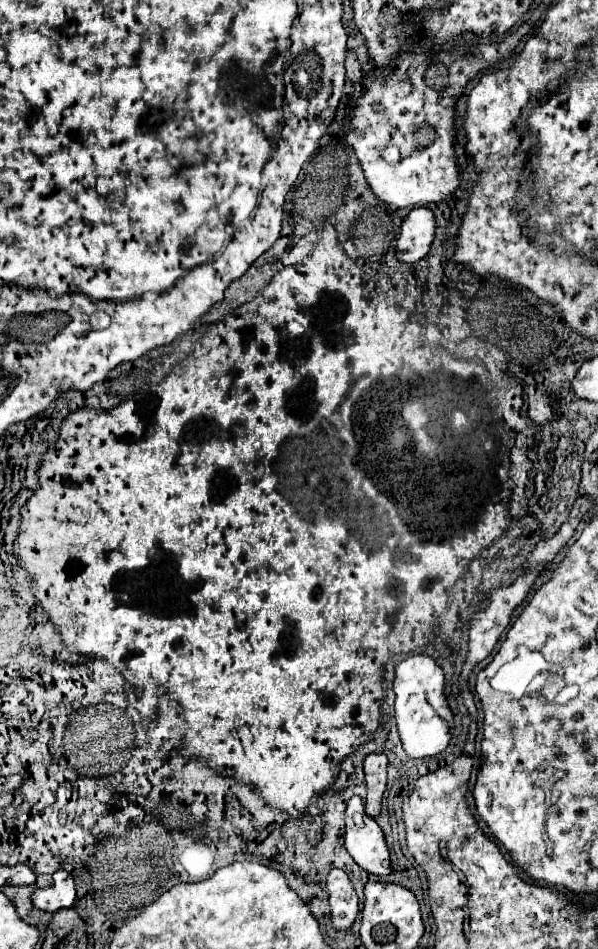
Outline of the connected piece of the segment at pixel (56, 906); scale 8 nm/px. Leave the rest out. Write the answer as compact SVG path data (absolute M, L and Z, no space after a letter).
M66 870L54 872L54 880L48 888L40 888L32 894L32 902L36 908L46 912L58 912L62 908L72 908L76 900L74 878Z

